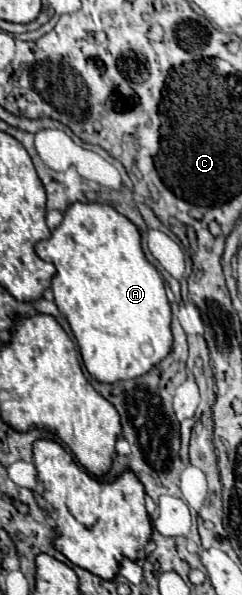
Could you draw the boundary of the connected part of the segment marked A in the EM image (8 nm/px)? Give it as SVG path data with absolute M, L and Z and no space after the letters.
M80 201L72 203L64 211L64 221L52 231L52 235L36 243L36 253L40 259L50 261L56 267L56 275L52 277L54 303L66 315L78 341L84 365L94 379L102 383L134 379L144 375L144 371L154 367L170 353L170 303L166 299L162 275L146 259L138 227L112 205Z

